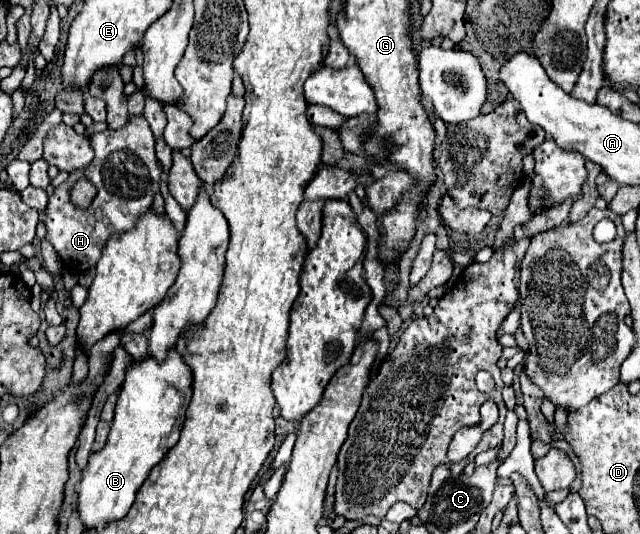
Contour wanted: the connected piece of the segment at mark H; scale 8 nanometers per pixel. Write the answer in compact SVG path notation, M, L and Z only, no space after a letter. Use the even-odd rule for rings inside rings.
M130 116L128 124L116 132L106 128L104 132L90 136L90 144L94 144L92 164L80 172L70 172L70 178L56 188L54 196L48 200L48 216L44 220L48 226L46 240L56 248L64 266L74 272L94 268L106 242L114 234L128 232L136 226L140 216L152 208L152 200L160 192L160 178L164 172L156 158L156 142L144 116ZM80 178L90 180L98 190L88 208L76 208L70 200L70 190Z

